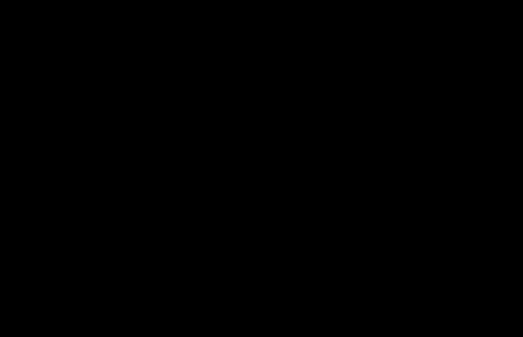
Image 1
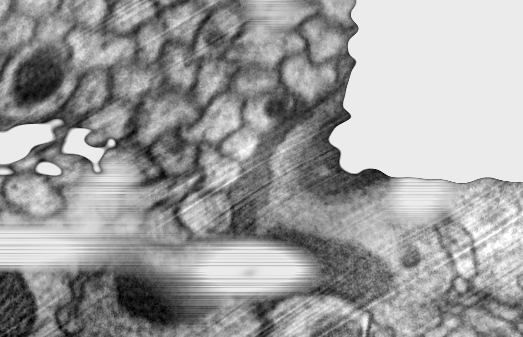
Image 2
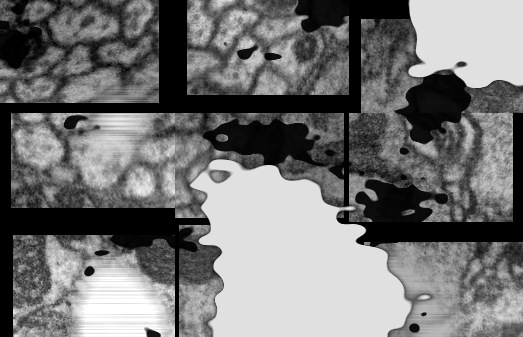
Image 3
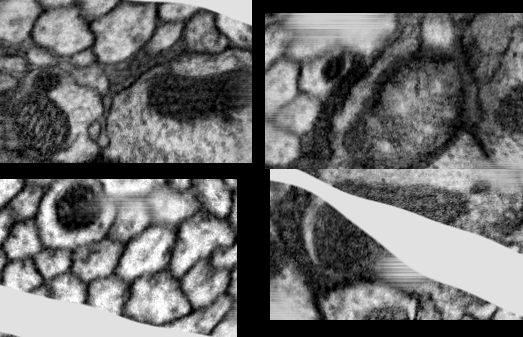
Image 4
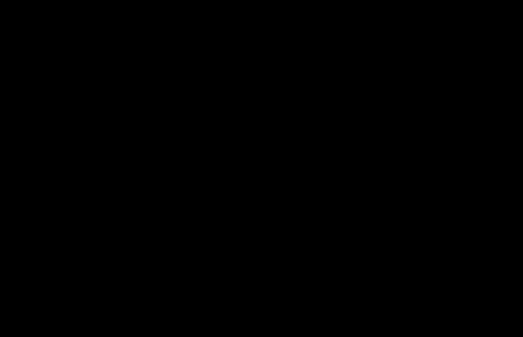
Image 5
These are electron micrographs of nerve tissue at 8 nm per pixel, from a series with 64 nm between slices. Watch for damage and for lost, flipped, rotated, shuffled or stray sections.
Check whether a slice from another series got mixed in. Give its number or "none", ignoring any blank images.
none

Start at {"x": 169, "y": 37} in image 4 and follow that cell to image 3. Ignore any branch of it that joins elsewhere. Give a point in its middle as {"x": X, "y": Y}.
{"x": 141, "y": 185}

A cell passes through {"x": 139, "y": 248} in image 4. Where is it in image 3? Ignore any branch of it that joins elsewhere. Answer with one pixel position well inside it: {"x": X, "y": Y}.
{"x": 102, "y": 83}

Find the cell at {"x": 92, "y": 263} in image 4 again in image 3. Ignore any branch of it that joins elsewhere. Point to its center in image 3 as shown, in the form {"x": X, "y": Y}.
{"x": 42, "y": 89}

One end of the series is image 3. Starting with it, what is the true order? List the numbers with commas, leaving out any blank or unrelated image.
3, 2, 4

